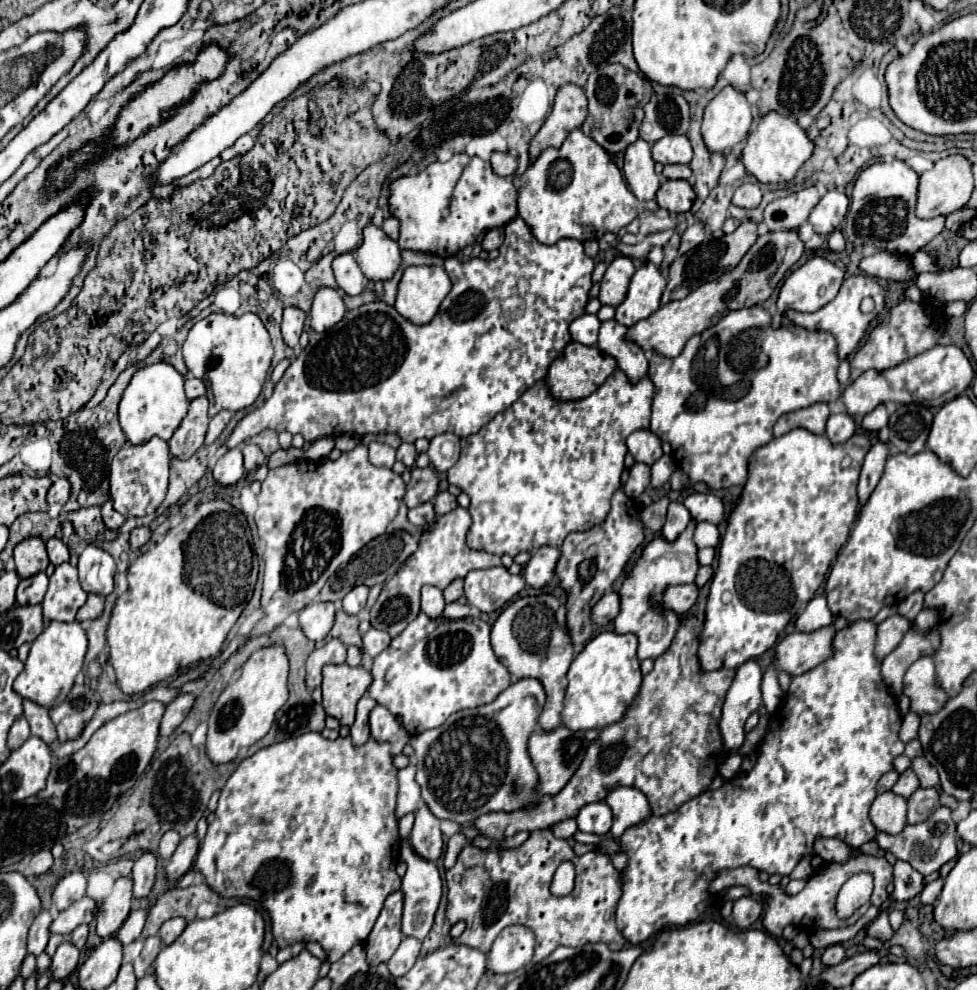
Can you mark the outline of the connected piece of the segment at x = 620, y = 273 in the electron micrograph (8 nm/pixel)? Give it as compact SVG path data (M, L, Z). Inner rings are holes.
M618 256L606 270L602 282L600 282L600 296L598 300L602 304L608 304L608 306L618 306L620 302L624 302L626 298L626 292L628 292L628 284L630 284L630 278L632 274L636 272L634 264L630 258L626 256Z

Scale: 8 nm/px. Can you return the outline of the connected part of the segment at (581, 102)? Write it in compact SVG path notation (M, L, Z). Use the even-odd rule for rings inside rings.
M572 84L562 86L556 92L556 100L554 100L554 108L552 108L550 116L546 118L546 122L542 124L538 134L530 140L530 148L528 148L530 164L534 164L536 158L546 148L558 150L562 146L562 142L566 140L566 136L574 128L580 128L584 124L586 116L588 116L588 108L586 108L584 90L580 86L572 86Z

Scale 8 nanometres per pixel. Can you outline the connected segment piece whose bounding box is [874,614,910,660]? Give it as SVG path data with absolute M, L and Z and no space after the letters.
M898 614L886 618L882 624L878 624L876 630L876 648L874 654L876 658L884 658L888 656L904 638L904 634L910 630L910 622Z

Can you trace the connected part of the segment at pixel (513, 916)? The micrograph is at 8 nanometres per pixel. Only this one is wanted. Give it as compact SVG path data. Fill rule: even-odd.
M550 830L532 832L532 836L522 846L512 850L498 848L494 852L478 852L484 854L484 866L490 870L490 880L484 884L484 898L476 918L466 922L468 928L454 942L488 952L494 938L506 926L524 924L536 936L534 964L550 956L558 946L604 942L610 950L620 950L626 944L626 938L618 932L614 922L616 902L620 898L620 872L612 866L610 856L602 852L586 852L584 856L576 856L570 844L562 838L556 838ZM564 860L572 860L576 866L574 890L568 896L552 896L550 882L556 868ZM540 884L544 884L544 890L540 890Z

